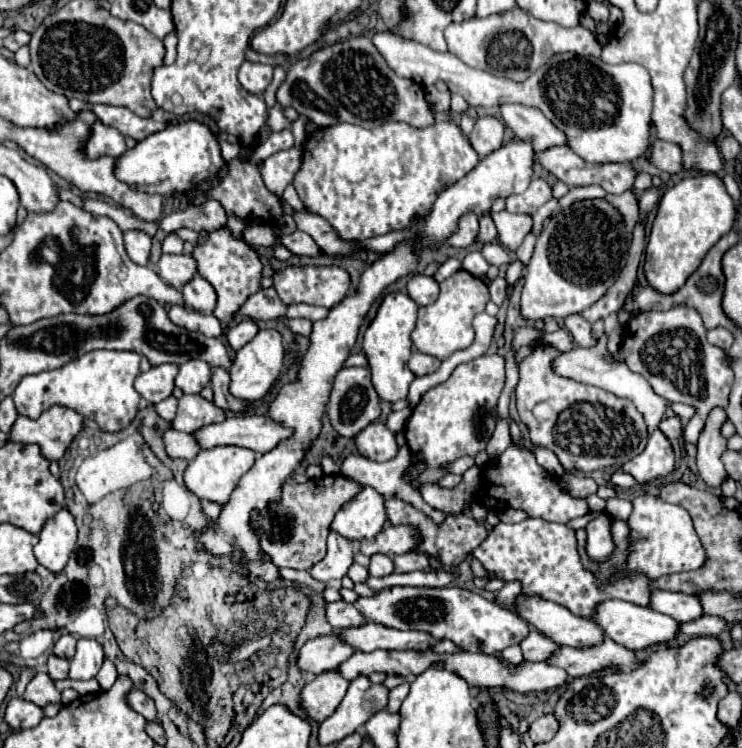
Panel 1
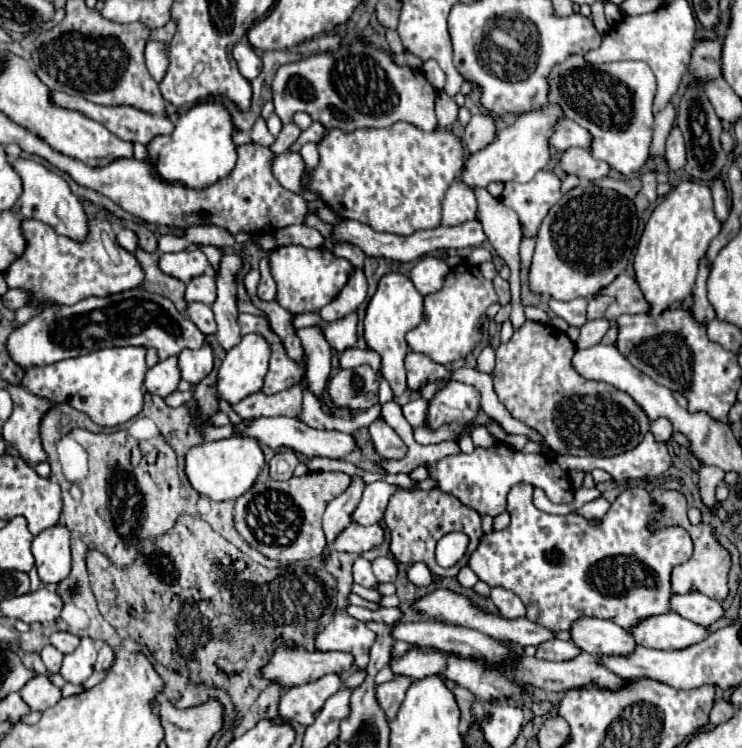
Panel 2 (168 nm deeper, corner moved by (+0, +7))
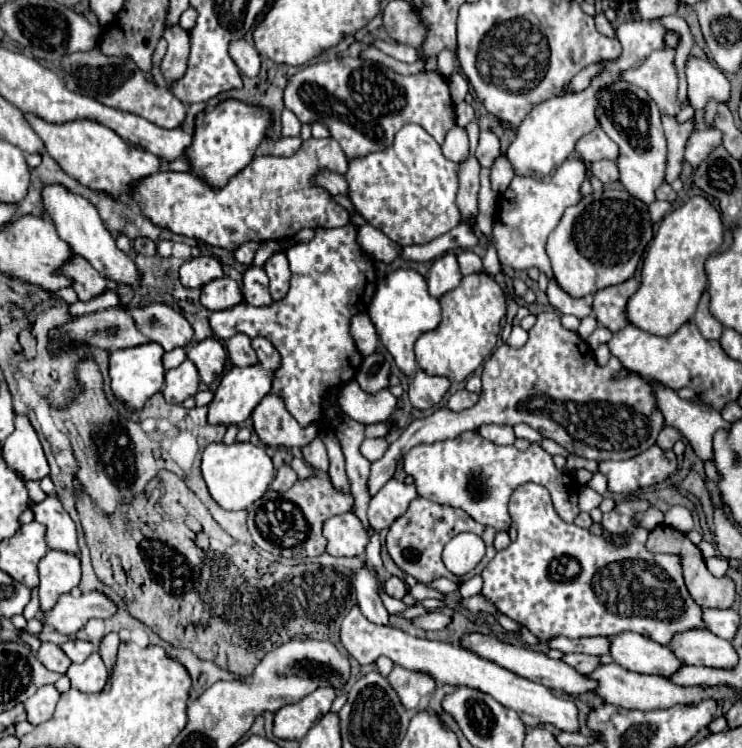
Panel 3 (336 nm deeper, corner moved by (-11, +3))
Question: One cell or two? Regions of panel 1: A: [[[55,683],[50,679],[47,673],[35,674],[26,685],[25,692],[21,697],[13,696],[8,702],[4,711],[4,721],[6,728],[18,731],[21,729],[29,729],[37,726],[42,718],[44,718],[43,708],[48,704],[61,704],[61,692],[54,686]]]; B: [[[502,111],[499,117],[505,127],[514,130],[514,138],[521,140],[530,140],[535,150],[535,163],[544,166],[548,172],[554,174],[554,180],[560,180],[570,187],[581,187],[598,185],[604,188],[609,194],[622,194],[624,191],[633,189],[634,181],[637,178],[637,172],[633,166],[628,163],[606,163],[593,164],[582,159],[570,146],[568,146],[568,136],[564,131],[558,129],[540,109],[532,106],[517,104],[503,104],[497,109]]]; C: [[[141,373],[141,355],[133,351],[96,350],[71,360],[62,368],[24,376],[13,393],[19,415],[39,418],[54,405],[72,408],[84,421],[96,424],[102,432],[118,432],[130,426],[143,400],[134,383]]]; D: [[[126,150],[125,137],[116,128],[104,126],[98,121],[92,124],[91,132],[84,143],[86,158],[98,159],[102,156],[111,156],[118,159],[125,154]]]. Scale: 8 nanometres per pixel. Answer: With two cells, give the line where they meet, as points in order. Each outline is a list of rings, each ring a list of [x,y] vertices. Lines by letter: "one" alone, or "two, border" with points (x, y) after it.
A: two, border (21, 698), (35, 703), (42, 709)
B: two, border (567, 145), (555, 145), (535, 153)
C: one
D: one

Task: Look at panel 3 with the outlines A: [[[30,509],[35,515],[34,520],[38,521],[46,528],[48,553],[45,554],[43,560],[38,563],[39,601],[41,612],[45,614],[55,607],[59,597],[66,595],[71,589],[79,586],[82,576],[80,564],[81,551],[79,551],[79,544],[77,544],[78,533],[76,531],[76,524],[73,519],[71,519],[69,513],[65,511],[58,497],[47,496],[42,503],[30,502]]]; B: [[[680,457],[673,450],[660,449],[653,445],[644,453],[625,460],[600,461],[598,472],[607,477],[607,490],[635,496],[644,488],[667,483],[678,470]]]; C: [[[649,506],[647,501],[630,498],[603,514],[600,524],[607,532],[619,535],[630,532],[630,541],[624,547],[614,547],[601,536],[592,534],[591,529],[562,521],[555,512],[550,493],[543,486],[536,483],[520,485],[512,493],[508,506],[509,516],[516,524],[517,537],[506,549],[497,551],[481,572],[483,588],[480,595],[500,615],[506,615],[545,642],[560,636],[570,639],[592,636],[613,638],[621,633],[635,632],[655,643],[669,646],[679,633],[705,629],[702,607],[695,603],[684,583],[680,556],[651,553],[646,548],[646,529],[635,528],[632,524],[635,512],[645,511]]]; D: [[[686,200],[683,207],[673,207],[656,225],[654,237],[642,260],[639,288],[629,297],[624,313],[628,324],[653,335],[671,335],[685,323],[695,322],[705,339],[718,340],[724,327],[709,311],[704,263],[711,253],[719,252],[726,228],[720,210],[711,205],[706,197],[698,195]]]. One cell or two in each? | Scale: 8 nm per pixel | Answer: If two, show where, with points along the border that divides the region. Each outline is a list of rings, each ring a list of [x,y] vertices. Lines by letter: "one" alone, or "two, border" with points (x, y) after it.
A: two, border (48, 550), (53, 548), (79, 556)
B: one
C: one
D: two, border (706, 290), (698, 300), (694, 314), (691, 317), (692, 321)

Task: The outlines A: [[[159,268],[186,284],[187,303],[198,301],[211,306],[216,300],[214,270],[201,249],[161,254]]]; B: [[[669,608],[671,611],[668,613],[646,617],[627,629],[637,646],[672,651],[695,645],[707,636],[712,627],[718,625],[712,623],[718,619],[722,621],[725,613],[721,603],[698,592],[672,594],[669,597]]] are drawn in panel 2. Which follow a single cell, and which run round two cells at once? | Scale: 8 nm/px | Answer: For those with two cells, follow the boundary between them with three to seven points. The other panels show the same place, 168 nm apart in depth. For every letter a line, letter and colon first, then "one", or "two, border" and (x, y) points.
A: two, border (213, 272), (194, 276), (186, 284)
B: two, border (671, 611), (674, 610), (709, 629)

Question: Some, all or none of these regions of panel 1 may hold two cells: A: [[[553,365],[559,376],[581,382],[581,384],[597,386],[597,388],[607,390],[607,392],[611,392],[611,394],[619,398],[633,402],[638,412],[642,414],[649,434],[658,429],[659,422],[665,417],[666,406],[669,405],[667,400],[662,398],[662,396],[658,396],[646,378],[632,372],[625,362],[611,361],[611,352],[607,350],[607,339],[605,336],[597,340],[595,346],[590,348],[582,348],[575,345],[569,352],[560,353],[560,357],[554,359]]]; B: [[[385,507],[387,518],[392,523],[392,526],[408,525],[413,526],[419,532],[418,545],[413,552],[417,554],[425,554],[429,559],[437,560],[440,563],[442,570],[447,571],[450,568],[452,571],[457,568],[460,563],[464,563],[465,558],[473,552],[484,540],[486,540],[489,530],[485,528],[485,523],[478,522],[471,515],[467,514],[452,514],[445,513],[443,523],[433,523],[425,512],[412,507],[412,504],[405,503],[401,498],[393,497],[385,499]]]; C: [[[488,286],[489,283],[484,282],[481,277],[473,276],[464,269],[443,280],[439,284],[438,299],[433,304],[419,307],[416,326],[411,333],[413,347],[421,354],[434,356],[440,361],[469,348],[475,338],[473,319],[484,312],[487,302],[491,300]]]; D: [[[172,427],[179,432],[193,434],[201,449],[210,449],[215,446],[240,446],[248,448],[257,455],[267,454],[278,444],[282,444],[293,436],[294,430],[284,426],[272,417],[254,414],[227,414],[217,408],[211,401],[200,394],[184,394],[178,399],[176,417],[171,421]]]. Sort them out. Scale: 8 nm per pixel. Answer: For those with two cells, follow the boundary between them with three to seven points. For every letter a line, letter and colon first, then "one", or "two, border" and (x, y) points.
A: one
B: one
C: one
D: two, border (228, 414), (223, 421), (205, 424), (192, 433)

